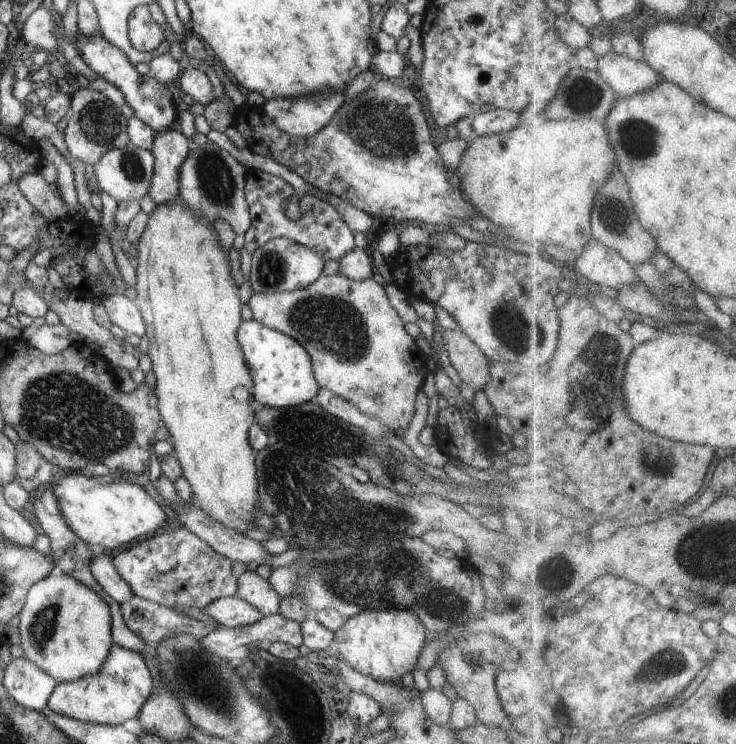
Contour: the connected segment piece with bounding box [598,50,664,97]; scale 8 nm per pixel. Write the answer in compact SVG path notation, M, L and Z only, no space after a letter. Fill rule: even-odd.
M616 50L599 58L598 71L618 91L620 97L632 96L636 91L647 89L664 78L646 59L636 60Z

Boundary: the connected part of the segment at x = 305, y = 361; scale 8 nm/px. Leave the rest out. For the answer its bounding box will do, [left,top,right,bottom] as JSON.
[237,319,321,409]

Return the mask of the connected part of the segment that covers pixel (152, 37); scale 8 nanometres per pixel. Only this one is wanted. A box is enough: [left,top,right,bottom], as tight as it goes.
[128,5,163,51]

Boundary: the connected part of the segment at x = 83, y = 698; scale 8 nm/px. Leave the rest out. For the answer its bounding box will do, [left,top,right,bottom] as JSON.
[47,642,154,725]

